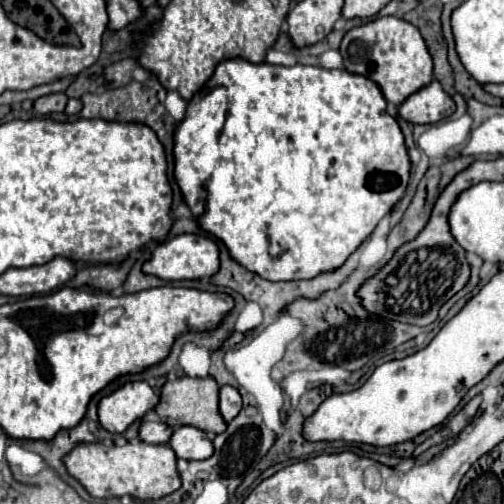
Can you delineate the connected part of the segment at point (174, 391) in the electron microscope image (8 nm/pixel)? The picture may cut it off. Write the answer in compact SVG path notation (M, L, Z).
M176 377L176 379L168 379L162 385L160 391L160 401L154 407L156 415L170 427L182 427L182 425L192 425L198 427L202 431L206 431L208 435L218 435L226 429L226 421L222 419L222 415L218 415L218 383L212 377L204 377L204 379L192 379L192 377Z

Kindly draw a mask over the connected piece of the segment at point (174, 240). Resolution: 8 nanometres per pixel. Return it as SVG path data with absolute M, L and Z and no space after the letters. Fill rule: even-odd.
M176 235L162 241L152 257L142 265L142 271L148 275L156 275L166 281L180 281L180 279L200 279L210 277L214 271L218 271L218 245L204 235Z

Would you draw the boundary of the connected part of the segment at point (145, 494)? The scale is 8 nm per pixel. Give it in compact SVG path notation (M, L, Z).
M78 443L70 453L62 457L66 471L82 483L82 487L98 499L106 497L138 497L138 499L160 499L180 487L180 475L176 471L176 455L170 445L114 445L106 447L102 443Z

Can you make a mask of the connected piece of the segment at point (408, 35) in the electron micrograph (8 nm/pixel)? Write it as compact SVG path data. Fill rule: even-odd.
M394 15L378 17L350 29L340 43L340 53L344 69L372 79L380 87L384 99L392 105L400 105L408 95L432 81L432 57L420 31L412 23Z

